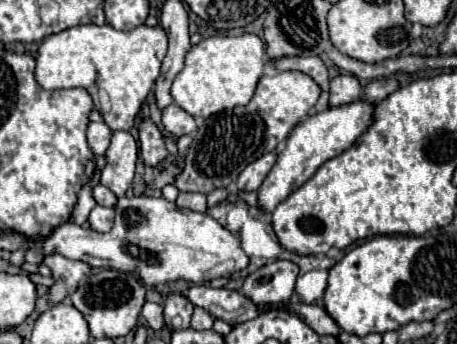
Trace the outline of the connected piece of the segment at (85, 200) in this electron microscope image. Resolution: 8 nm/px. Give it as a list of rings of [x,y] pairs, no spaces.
[[[95,172],[93,180],[79,192],[79,202],[77,202],[77,206],[75,206],[75,210],[73,210],[73,216],[71,216],[71,220],[73,220],[75,224],[82,225],[83,222],[87,222],[87,218],[89,218],[93,206],[95,206],[95,200],[93,200],[93,196],[91,196],[91,188],[93,188],[97,182],[99,182],[99,172]]]

